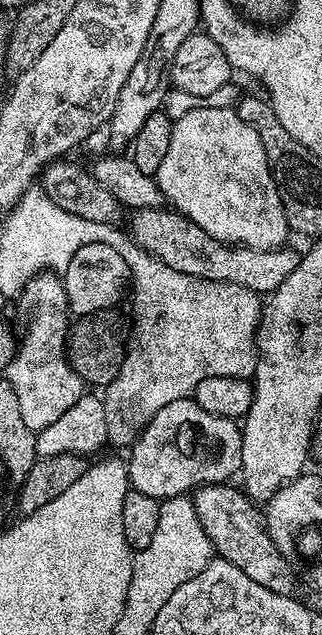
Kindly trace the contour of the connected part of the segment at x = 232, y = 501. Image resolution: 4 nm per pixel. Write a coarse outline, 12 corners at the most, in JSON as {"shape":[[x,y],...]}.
{"shape":[[244,490],[192,492],[213,550],[271,593],[296,596],[294,564]]}

